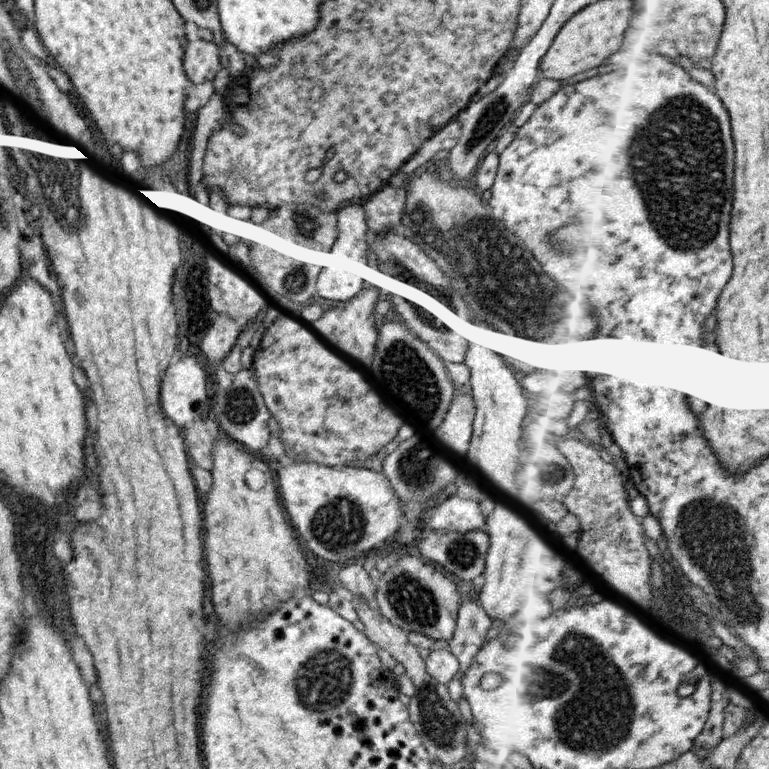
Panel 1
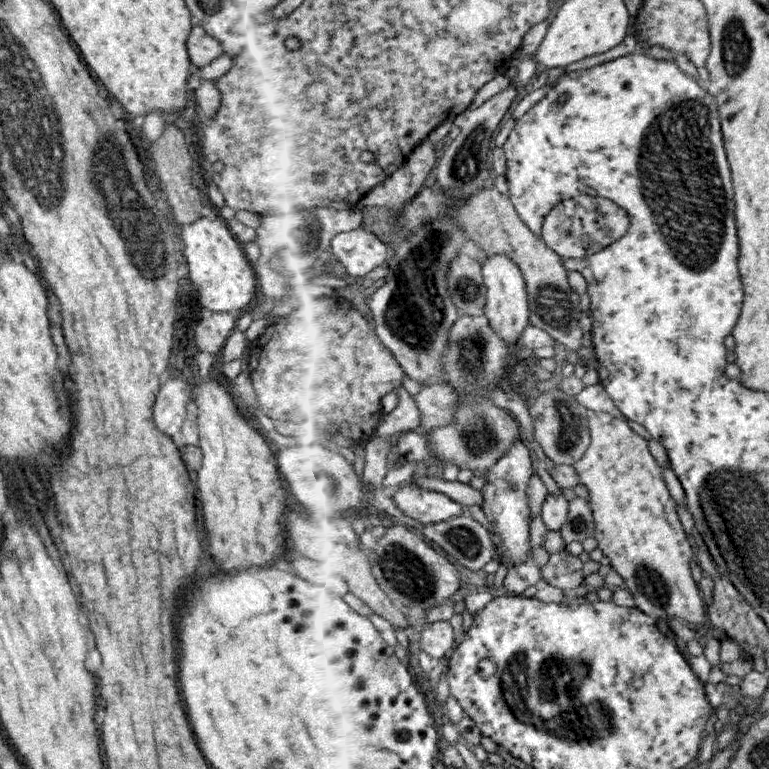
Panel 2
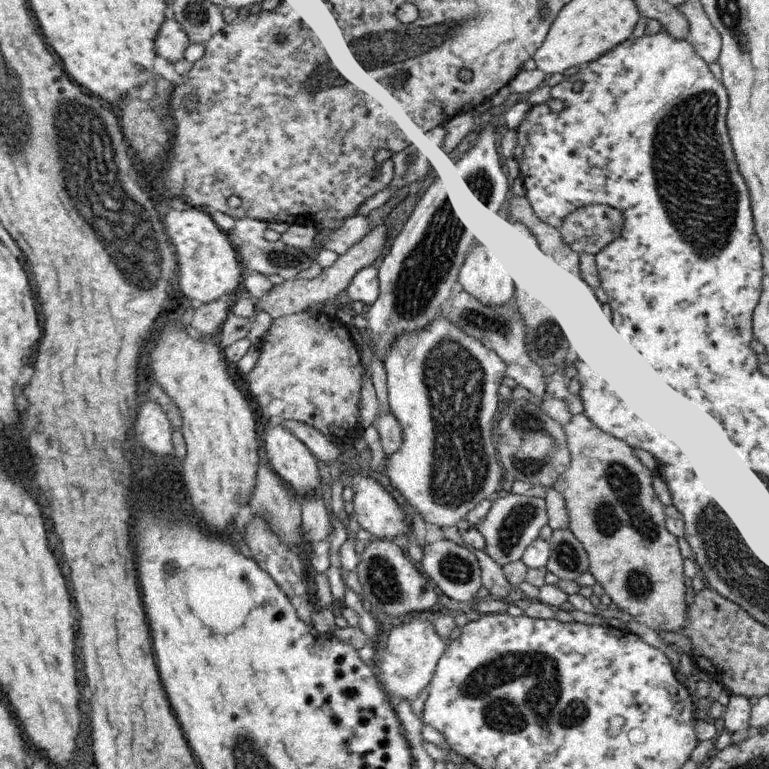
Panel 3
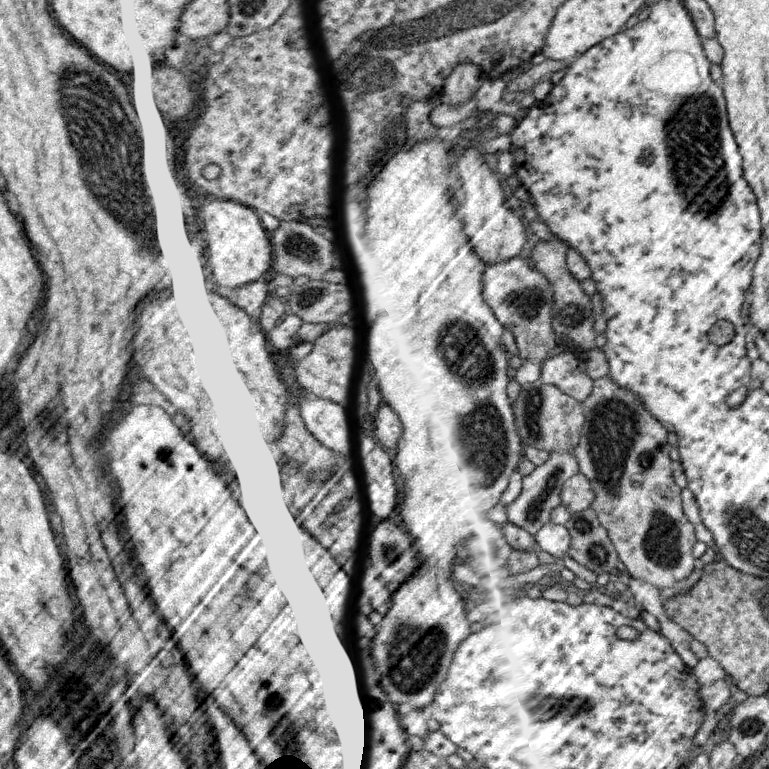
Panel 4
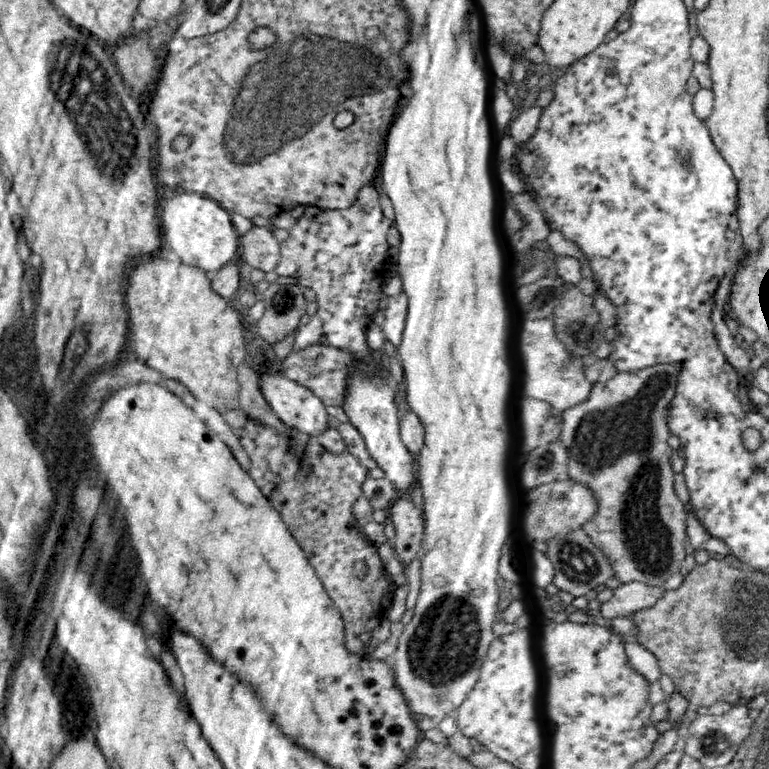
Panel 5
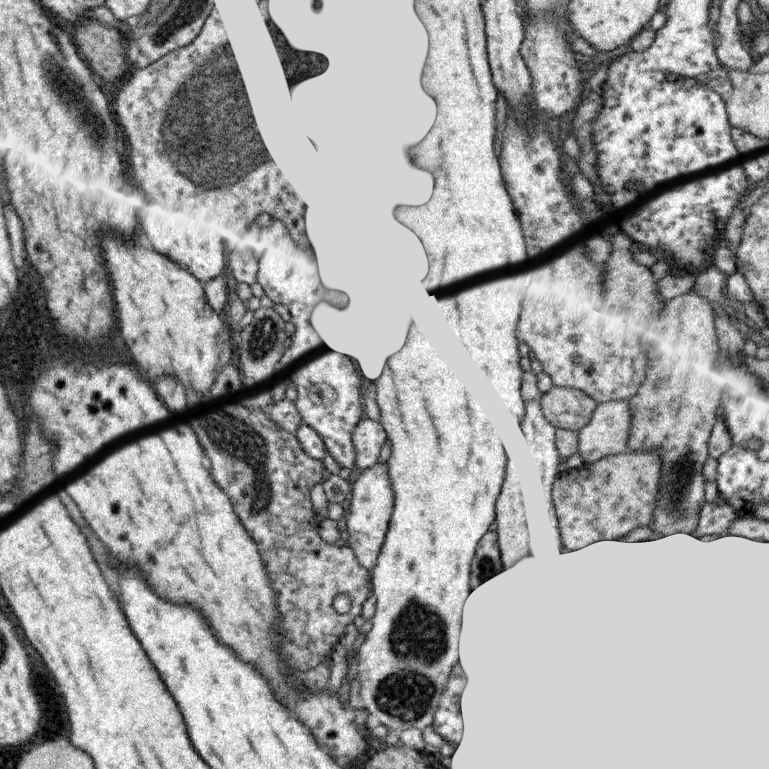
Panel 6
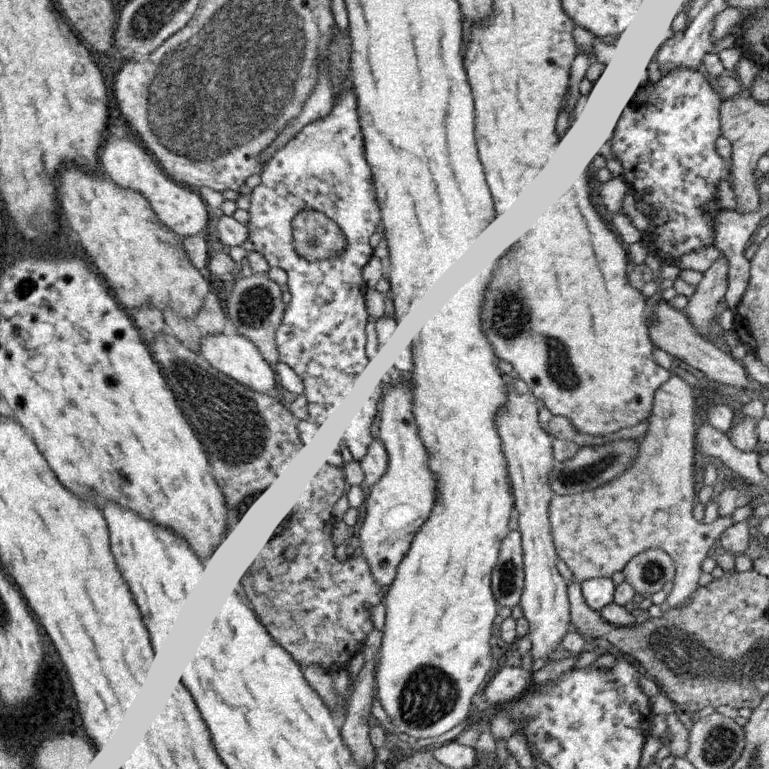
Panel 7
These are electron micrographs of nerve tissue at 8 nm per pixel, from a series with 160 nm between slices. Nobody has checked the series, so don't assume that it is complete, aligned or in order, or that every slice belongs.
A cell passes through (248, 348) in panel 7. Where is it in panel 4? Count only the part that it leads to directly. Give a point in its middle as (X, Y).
(325, 420)

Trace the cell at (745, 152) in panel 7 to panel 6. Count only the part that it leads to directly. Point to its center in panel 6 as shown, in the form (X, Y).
(763, 99)

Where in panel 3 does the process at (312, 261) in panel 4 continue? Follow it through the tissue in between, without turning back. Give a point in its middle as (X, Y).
(270, 257)

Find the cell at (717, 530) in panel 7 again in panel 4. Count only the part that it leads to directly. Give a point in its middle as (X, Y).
(576, 494)

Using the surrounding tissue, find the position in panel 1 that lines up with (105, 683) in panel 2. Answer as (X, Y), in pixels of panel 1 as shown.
(101, 700)

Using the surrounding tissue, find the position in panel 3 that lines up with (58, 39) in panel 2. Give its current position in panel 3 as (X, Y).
(41, 46)

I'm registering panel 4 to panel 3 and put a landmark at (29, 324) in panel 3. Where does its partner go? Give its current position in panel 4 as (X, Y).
(42, 321)

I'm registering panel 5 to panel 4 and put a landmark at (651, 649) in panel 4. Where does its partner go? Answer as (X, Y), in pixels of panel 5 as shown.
(629, 660)

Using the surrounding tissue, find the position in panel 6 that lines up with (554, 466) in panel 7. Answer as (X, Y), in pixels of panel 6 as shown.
(552, 445)

